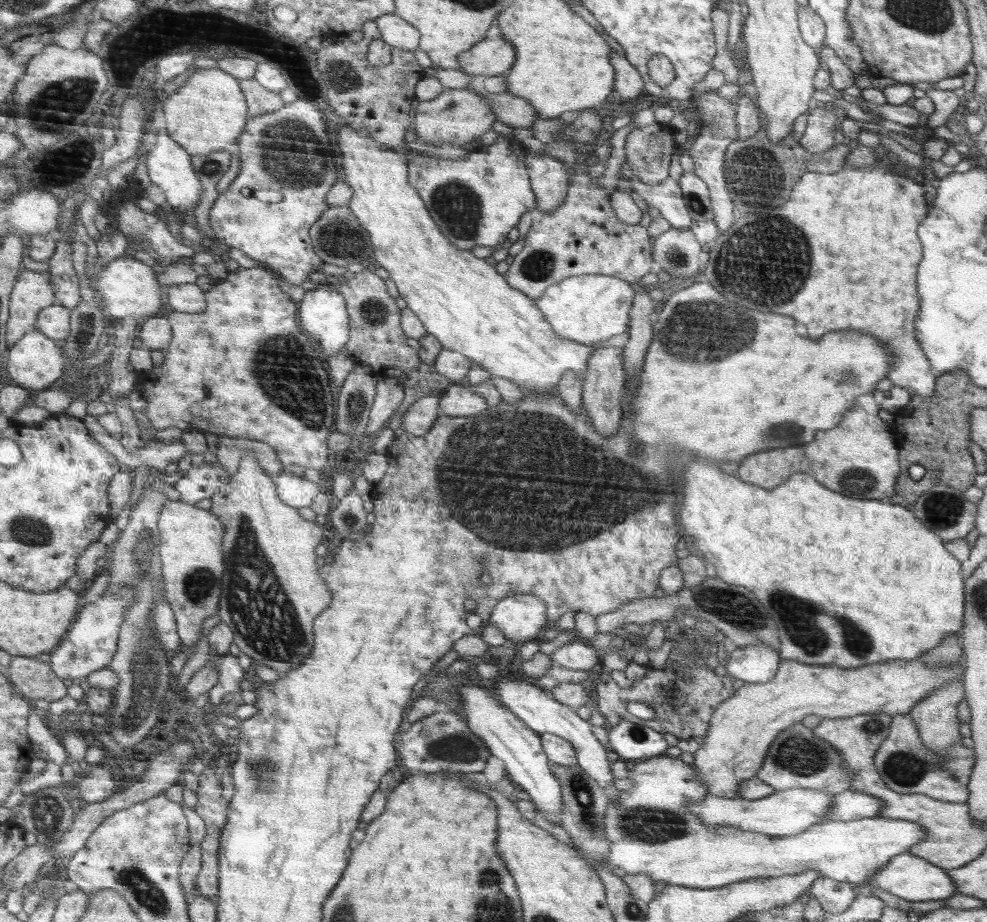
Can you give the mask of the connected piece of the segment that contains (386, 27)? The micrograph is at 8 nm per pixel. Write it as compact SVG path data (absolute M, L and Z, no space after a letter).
M395 13L382 15L374 20L384 45L415 52L420 47L421 33L418 29Z

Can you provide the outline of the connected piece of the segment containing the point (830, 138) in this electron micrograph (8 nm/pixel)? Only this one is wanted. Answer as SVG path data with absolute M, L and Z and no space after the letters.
M820 105L808 114L806 129L799 143L810 152L824 152L835 145L834 130L836 130L836 116Z

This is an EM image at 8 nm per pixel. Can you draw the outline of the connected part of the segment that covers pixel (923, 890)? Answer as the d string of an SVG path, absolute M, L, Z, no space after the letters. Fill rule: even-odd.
M904 853L890 860L881 871L864 880L864 885L878 886L899 898L910 902L925 902L928 900L946 900L957 895L957 882L939 865L930 863L922 857Z

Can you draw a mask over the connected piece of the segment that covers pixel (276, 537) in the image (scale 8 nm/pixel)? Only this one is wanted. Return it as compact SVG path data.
M252 452L243 454L240 458L240 466L238 467L238 473L233 476L230 484L225 485L221 488L216 496L212 498L213 505L211 511L216 513L223 521L226 523L226 538L225 538L225 554L228 556L228 564L226 564L226 580L224 580L224 590L221 600L221 610L218 612L219 616L222 618L223 622L226 622L228 626L231 626L234 634L236 636L236 644L238 645L238 650L246 656L250 656L254 660L254 665L266 666L272 668L272 670L277 670L279 676L286 676L294 668L300 667L302 660L306 656L310 656L312 648L314 648L314 636L312 636L312 622L314 618L328 608L328 604L333 600L333 593L328 590L329 585L325 583L325 579L322 576L318 576L318 566L312 564L316 562L316 546L320 544L322 540L322 532L324 532L324 526L315 521L306 520L298 511L297 508L292 508L289 504L284 504L277 492L276 481L273 477L266 474L258 460L256 460L256 455Z

